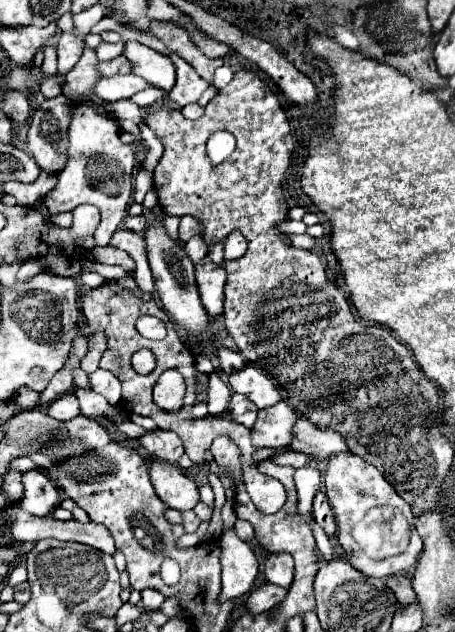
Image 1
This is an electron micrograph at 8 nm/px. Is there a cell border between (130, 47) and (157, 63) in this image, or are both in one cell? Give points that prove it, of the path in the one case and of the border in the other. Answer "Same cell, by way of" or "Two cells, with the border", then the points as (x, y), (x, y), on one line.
Same cell, by way of (145, 54)

